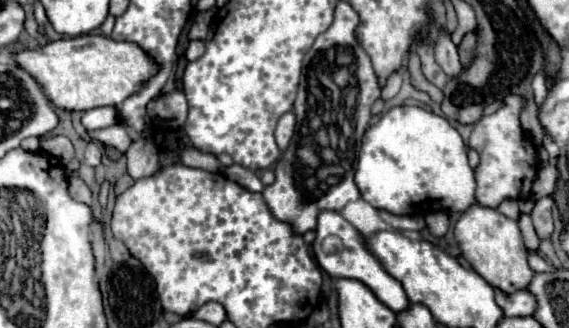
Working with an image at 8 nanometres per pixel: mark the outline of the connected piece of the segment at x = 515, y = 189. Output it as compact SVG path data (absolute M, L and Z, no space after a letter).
M508 94L504 98L502 108L498 108L490 116L482 116L470 136L470 148L474 148L480 154L480 164L476 166L476 200L482 206L496 208L502 200L518 200L528 198L532 194L532 182L536 178L536 166L538 166L538 152L536 146L526 138L520 114L526 106L526 98L520 94Z

